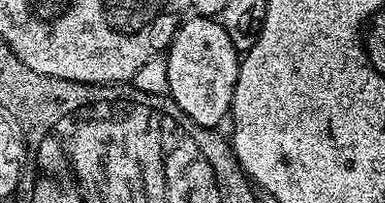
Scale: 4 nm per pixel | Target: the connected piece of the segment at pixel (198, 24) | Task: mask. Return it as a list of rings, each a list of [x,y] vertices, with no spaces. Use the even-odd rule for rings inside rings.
[[[188,17],[176,30],[176,36],[166,48],[169,85],[167,94],[182,109],[182,113],[190,121],[203,127],[219,128],[220,122],[229,118],[234,97],[234,85],[238,81],[241,56],[236,46],[230,41],[226,29],[212,17]]]

